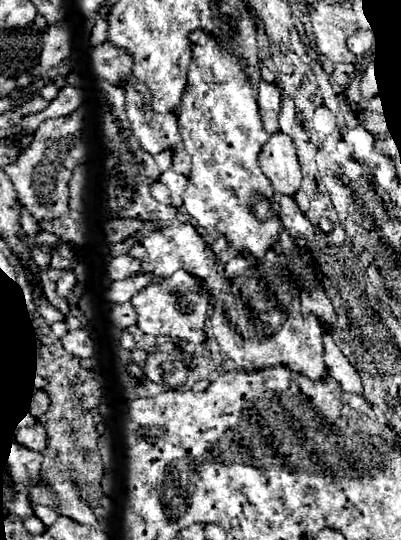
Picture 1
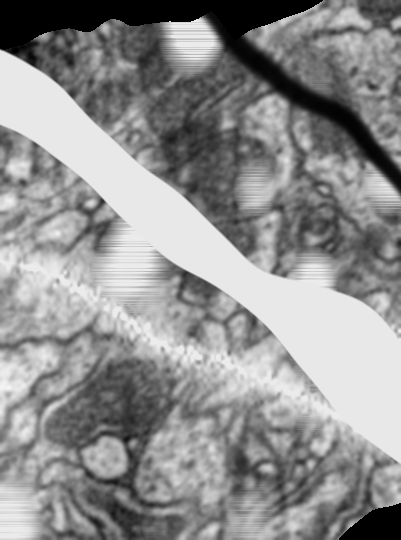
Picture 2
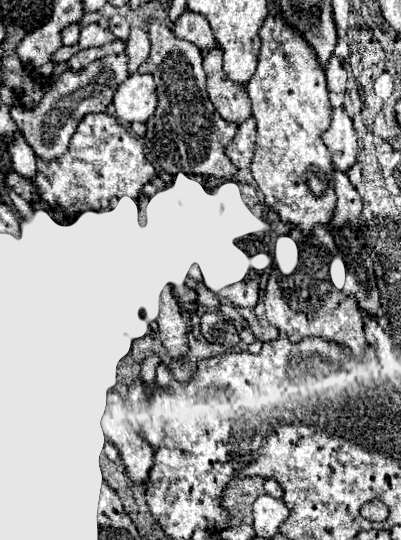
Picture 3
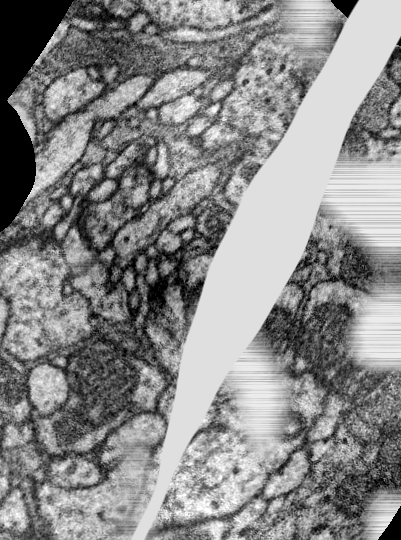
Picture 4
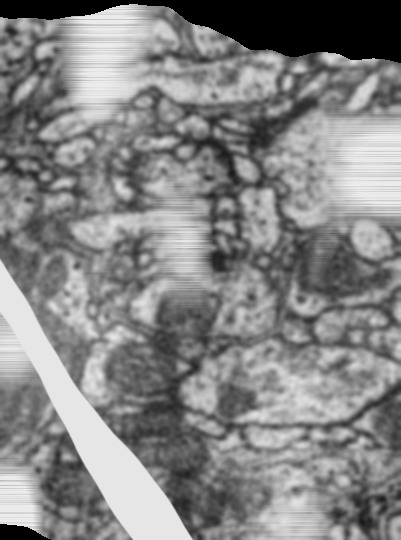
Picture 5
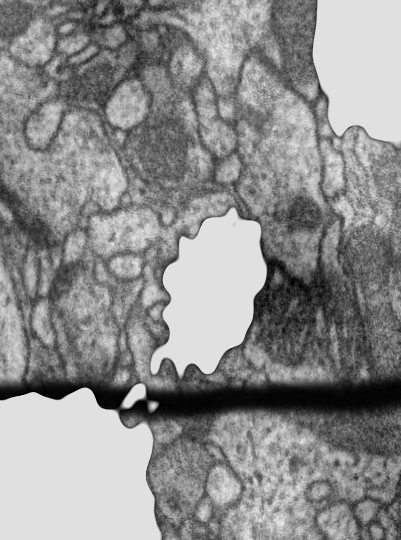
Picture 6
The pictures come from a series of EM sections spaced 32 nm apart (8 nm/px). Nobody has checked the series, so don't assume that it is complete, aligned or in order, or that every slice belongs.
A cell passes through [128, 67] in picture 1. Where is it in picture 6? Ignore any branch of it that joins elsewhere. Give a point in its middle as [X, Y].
[184, 68]

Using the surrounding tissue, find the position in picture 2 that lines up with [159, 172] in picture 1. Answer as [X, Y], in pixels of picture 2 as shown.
[114, 345]

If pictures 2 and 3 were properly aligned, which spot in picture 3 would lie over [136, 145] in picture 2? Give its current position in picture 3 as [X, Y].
[367, 196]

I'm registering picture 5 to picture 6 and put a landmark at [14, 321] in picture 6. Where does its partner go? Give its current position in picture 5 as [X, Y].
[200, 97]

